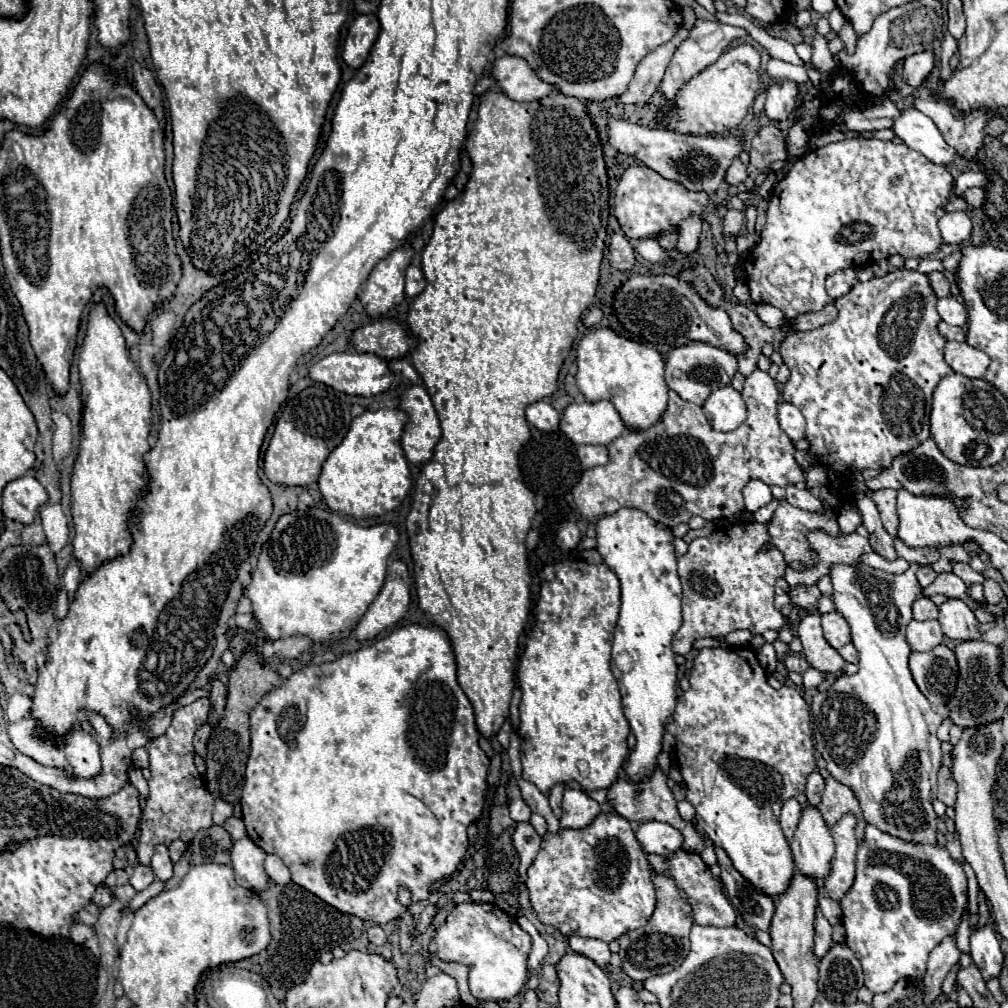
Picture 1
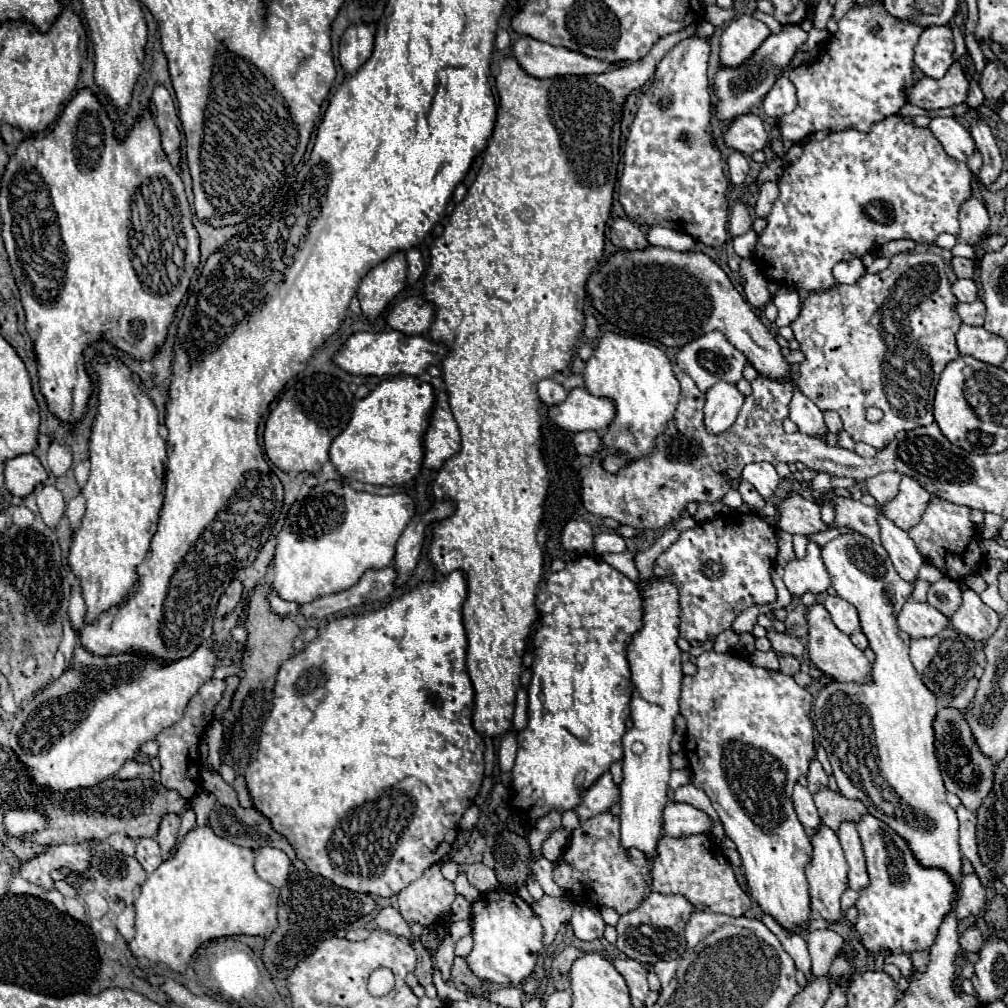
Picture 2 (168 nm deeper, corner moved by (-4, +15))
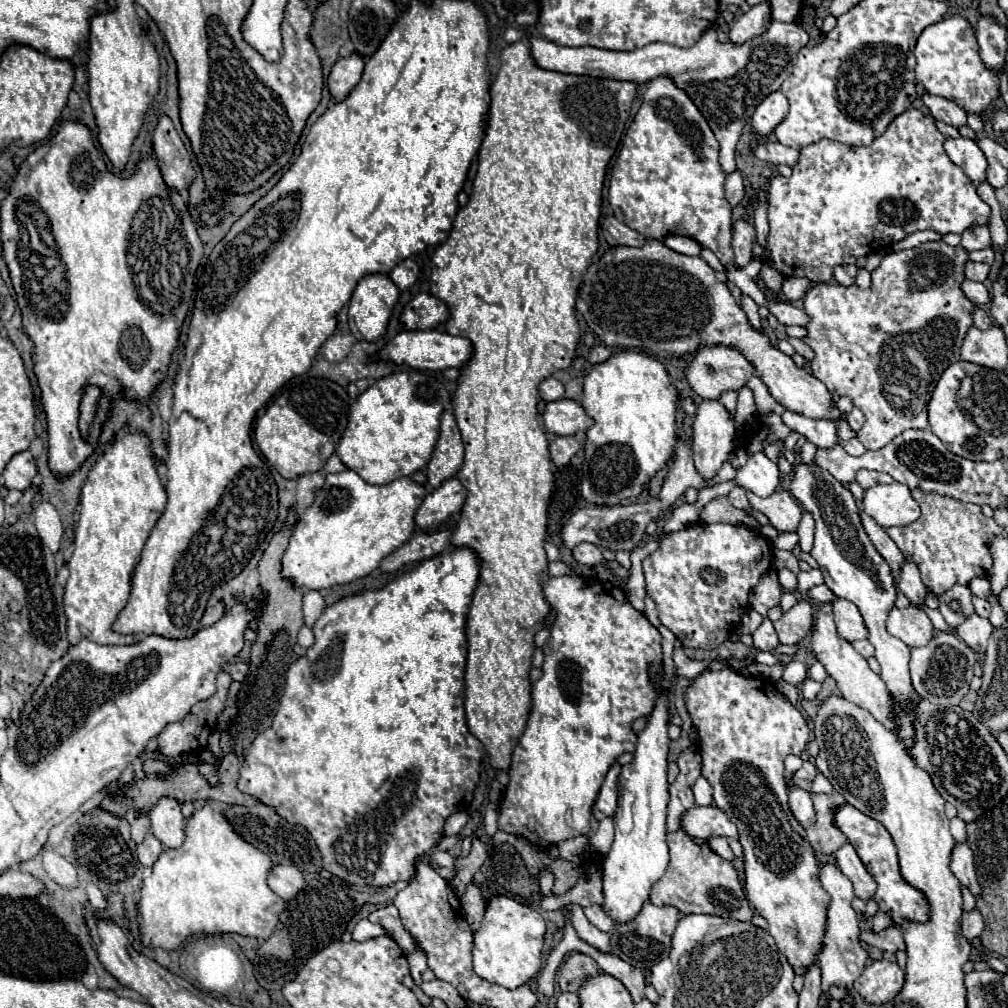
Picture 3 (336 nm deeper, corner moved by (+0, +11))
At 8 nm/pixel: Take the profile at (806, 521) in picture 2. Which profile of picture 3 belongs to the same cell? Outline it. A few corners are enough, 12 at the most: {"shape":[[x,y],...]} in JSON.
{"shape":[[788,491],[748,493],[778,531],[798,529],[802,509]]}

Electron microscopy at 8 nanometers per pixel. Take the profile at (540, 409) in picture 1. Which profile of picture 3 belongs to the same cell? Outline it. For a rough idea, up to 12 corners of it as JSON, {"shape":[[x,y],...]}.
{"shape":[[546,377],[538,391],[544,401],[564,397],[564,387],[558,379]]}

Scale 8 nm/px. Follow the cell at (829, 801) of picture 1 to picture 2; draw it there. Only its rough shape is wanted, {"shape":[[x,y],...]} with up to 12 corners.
{"shape":[[832,789],[818,791],[814,803],[822,825],[838,831],[842,821],[868,813],[860,801]]}

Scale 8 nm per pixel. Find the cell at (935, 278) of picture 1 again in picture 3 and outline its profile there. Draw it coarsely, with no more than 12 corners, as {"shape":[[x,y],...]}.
{"shape":[[966,263],[966,279],[986,281],[990,267],[986,263]]}

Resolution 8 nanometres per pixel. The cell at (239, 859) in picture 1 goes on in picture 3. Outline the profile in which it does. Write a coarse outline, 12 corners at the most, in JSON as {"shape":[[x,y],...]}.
{"shape":[[274,865],[268,887],[292,899],[304,885],[294,865]]}

